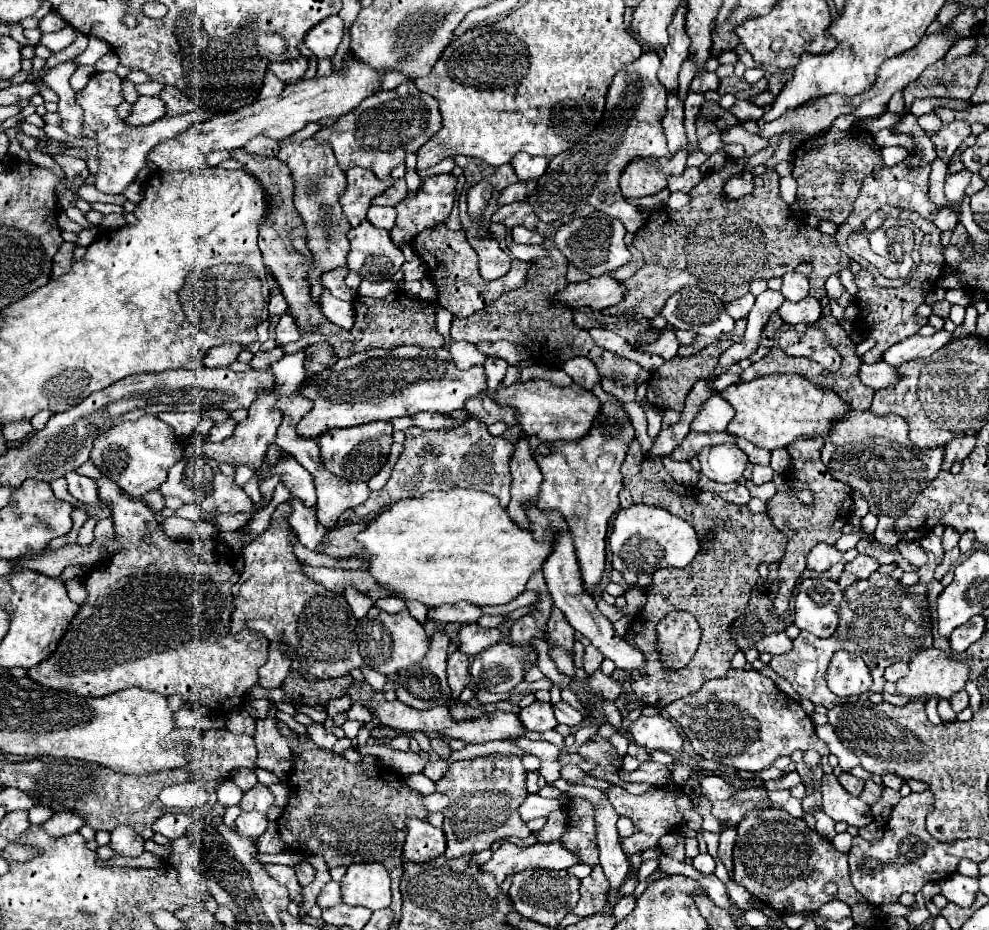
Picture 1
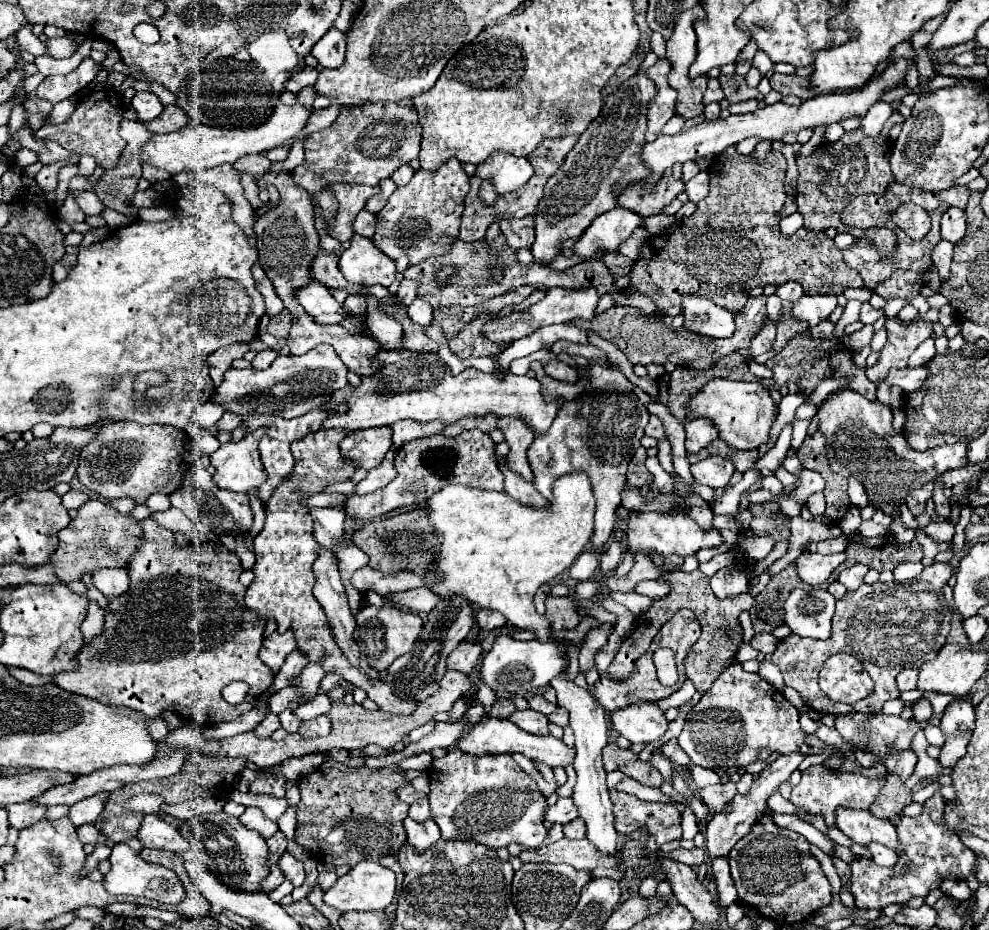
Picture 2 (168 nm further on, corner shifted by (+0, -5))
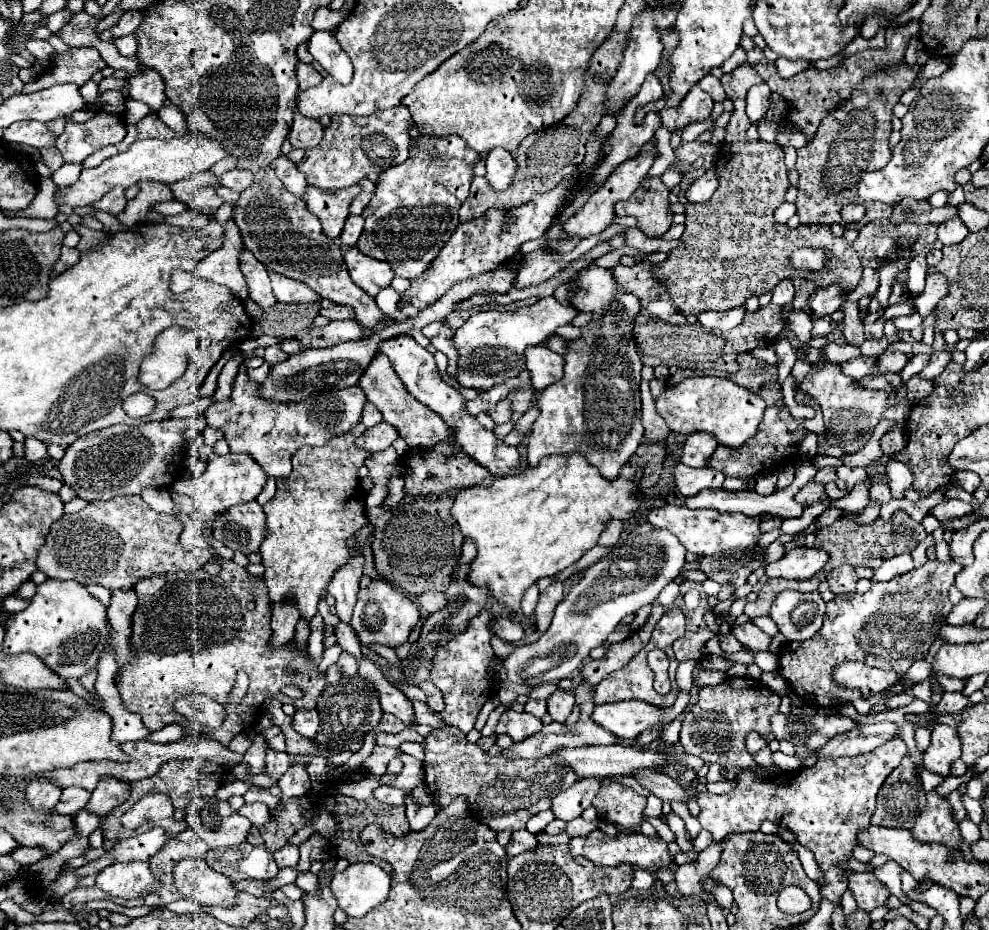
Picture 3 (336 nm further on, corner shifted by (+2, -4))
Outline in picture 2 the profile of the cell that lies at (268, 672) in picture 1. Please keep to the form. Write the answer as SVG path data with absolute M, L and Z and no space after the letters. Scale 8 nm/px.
M286 631L286 633L272 633L264 639L262 643L262 649L258 651L258 657L274 671L278 673L286 655L296 647L296 639L294 639L294 633L292 631Z

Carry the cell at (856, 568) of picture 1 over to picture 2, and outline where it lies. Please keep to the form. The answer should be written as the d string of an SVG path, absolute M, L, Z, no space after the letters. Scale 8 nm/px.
M858 563L858 565L852 565L852 567L844 569L844 571L840 571L838 581L840 581L848 591L854 591L854 589L858 589L858 587L862 585L862 579L864 579L866 573L868 573L868 567Z

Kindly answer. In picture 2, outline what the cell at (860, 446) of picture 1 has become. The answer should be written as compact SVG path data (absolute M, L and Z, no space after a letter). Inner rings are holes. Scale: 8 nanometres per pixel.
M842 389L830 393L828 399L818 409L820 431L826 435L828 461L834 473L842 477L858 477L874 507L892 515L896 507L904 501L904 495L922 487L928 481L934 481L936 475L966 467L966 447L968 443L940 445L924 453L916 453L908 447L902 433L892 429L892 409L880 401L868 401L856 391ZM876 485L876 495L874 495Z

